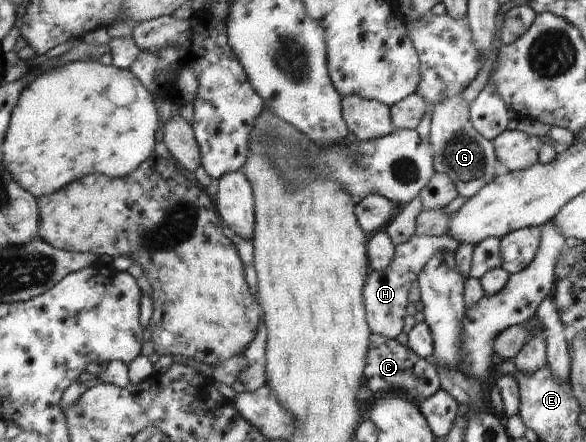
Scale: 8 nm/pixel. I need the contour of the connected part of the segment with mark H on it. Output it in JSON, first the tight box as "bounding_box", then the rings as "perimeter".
{"bounding_box":[363,233,460,339],"perimeter":[[[414,233],[409,240],[395,247],[395,252],[389,266],[379,272],[368,274],[363,292],[365,306],[367,307],[368,326],[373,333],[396,339],[403,330],[405,320],[405,306],[409,304],[409,288],[424,272],[432,256],[441,249],[455,254],[460,247],[459,242],[453,236],[432,237],[426,234]]]}

